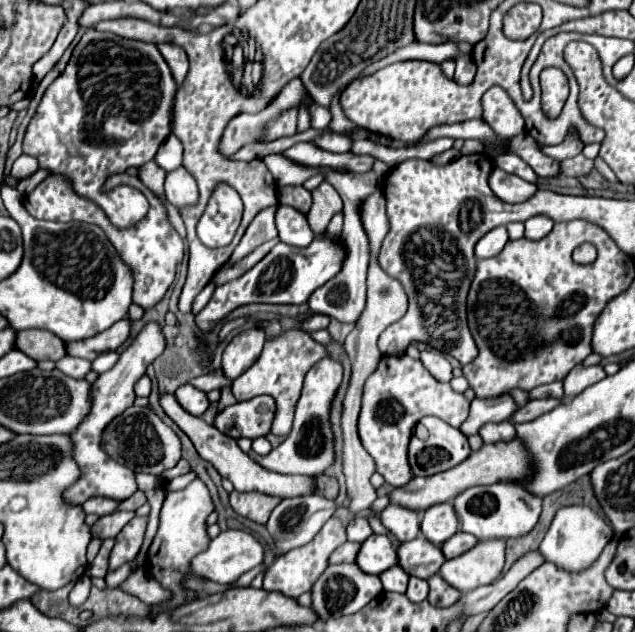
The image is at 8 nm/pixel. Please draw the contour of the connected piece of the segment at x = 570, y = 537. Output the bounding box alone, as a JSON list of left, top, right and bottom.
[539,506,613,574]

